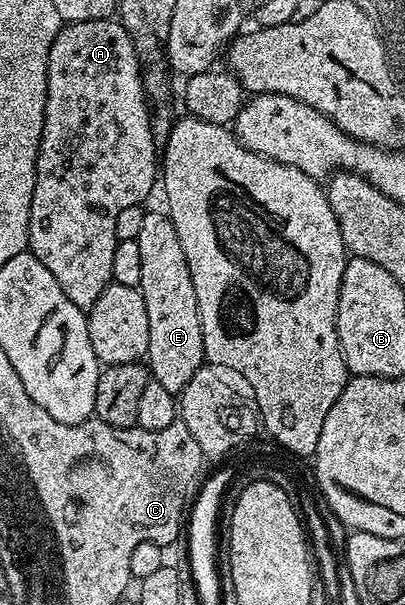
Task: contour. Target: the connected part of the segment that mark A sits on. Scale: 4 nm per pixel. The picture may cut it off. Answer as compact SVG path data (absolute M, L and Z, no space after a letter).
M110 18L105 20L77 21L64 23L49 46L47 59L47 93L45 94L45 110L43 111L43 137L39 139L39 153L35 163L35 189L29 210L29 230L27 231L27 248L57 278L61 290L69 297L73 306L90 310L93 302L101 296L101 290L112 283L113 250L115 249L115 223L117 214L125 210L125 206L142 205L143 199L151 192L151 187L157 184L157 149L151 133L151 117L147 96L143 92L143 78L139 67L139 59L135 53L133 42L125 30L122 19Z

